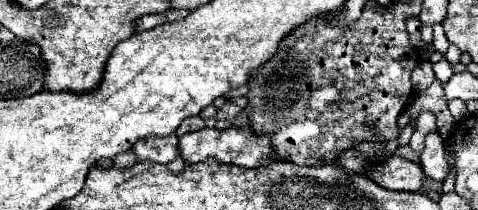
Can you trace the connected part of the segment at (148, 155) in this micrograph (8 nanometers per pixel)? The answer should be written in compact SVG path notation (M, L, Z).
M170 133L166 137L144 137L134 145L132 151L136 153L138 161L150 159L150 161L166 165L180 155L178 153L178 135Z

